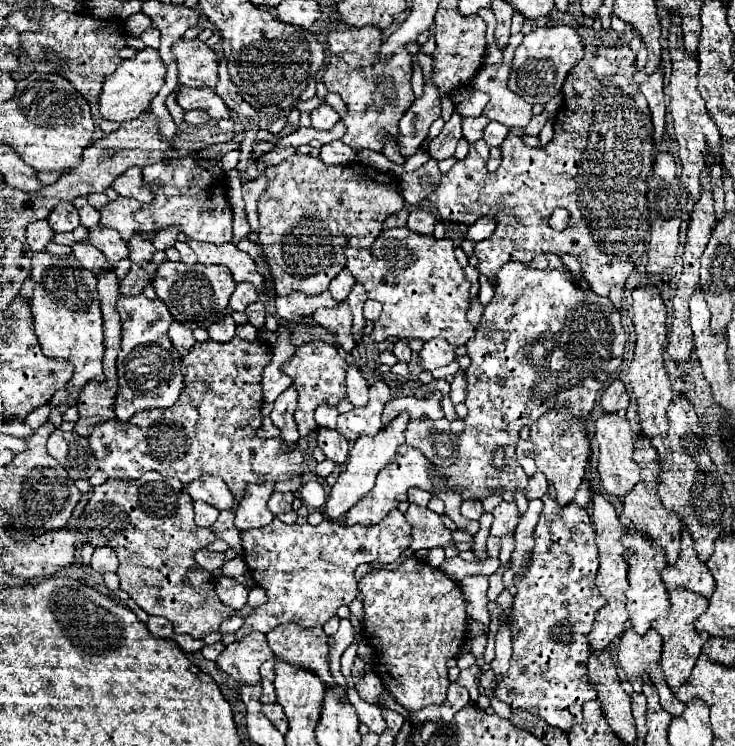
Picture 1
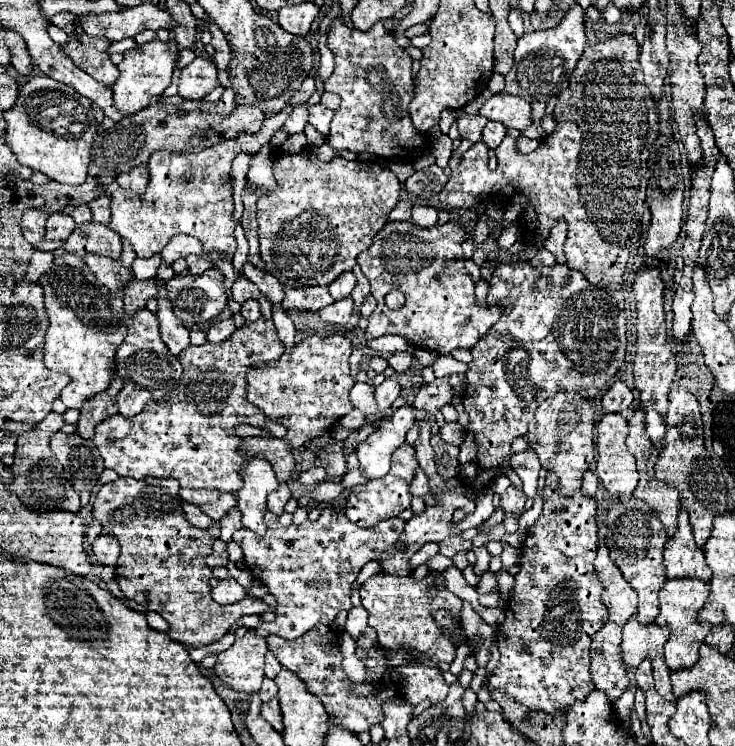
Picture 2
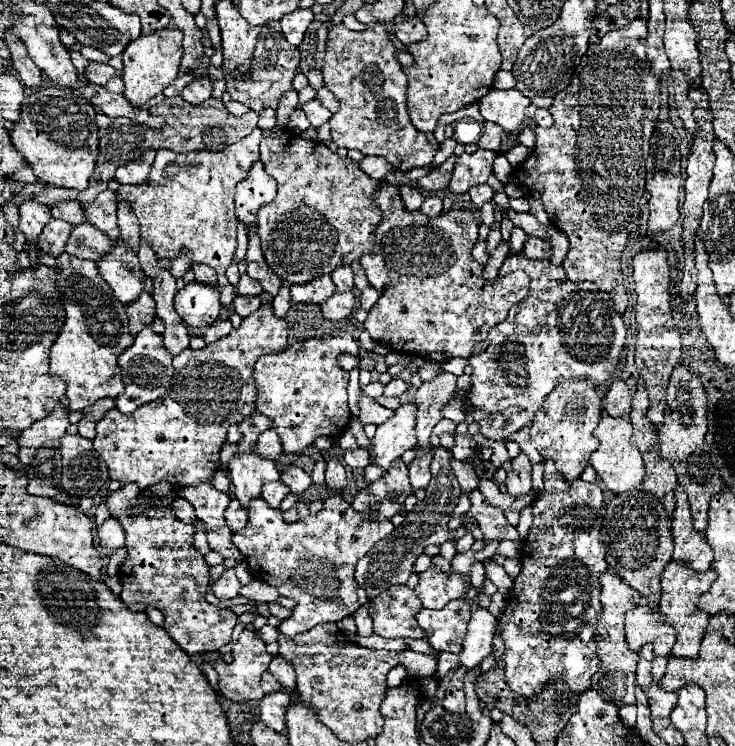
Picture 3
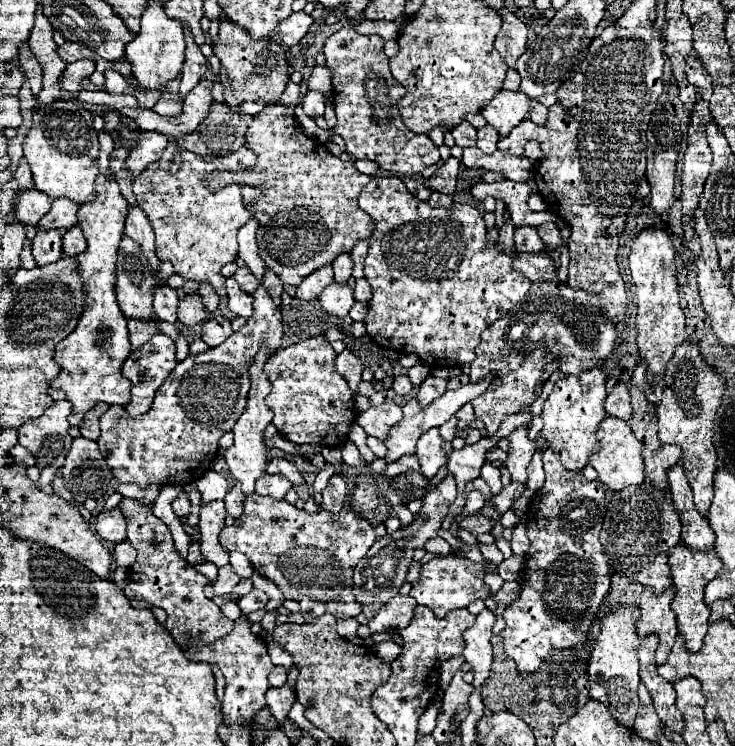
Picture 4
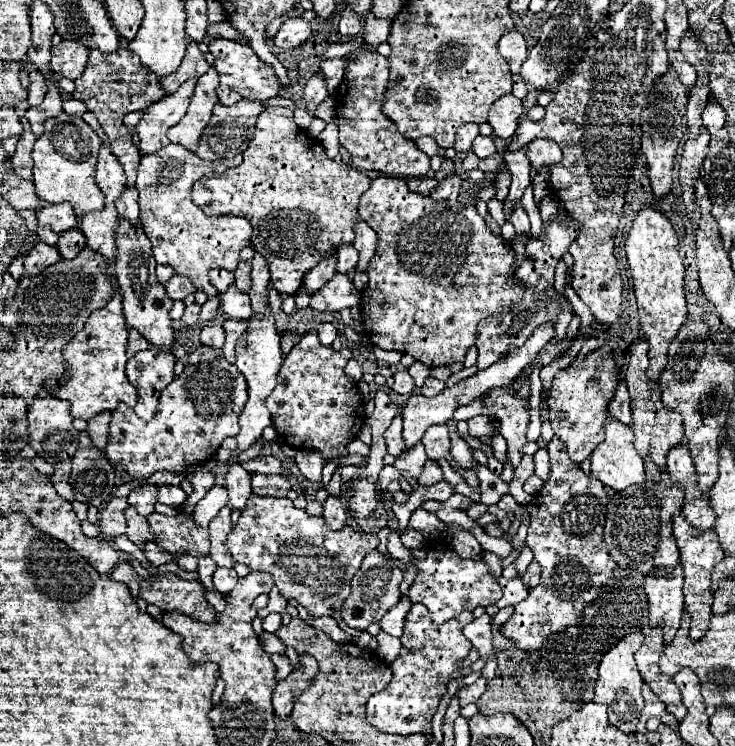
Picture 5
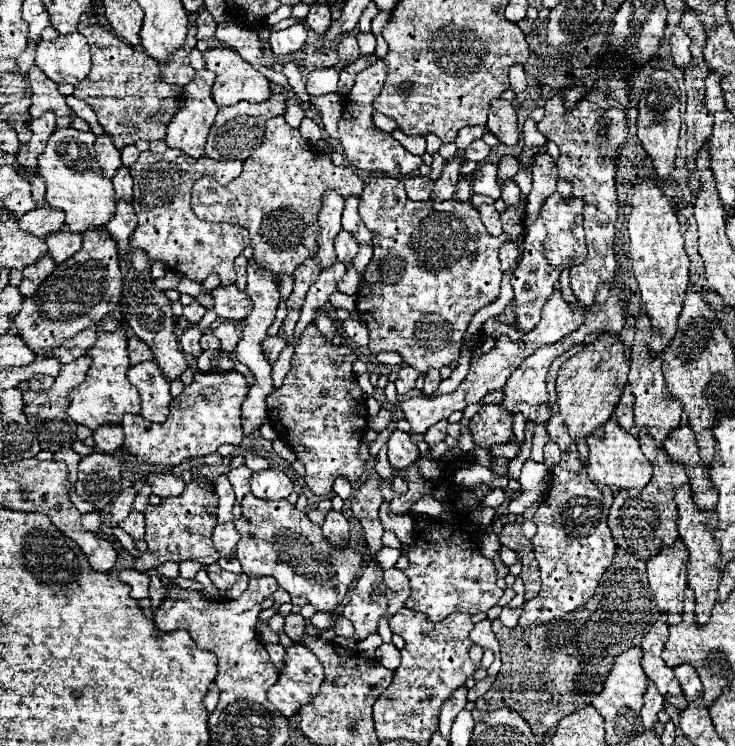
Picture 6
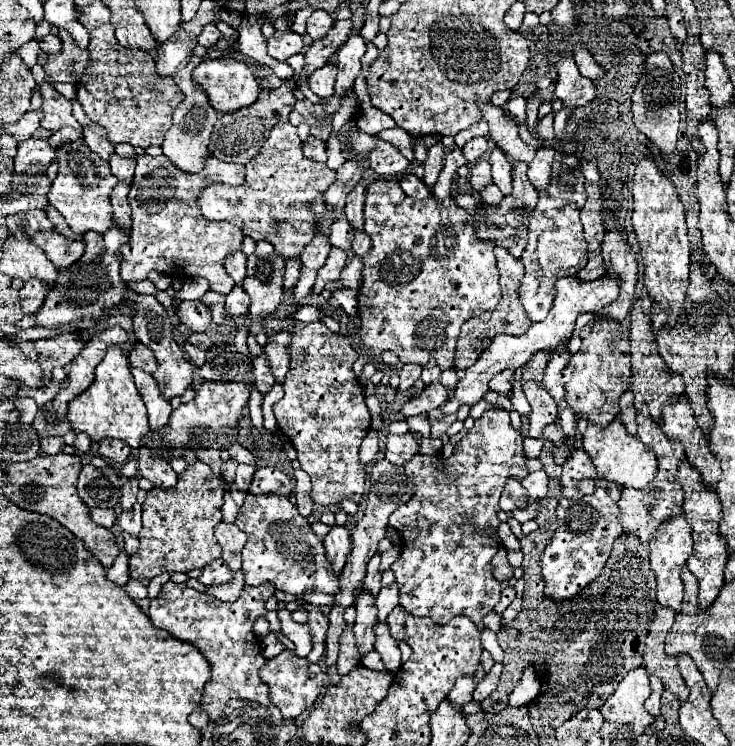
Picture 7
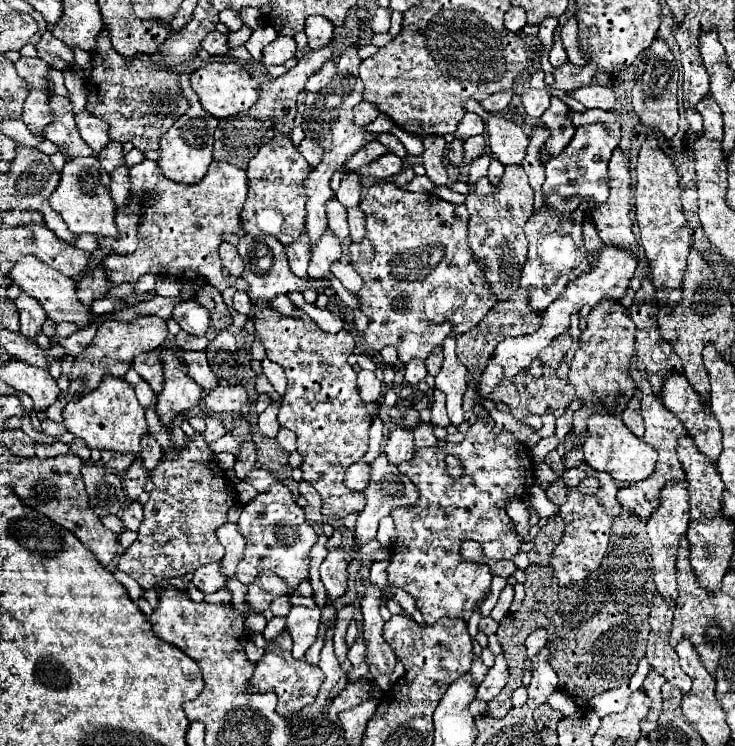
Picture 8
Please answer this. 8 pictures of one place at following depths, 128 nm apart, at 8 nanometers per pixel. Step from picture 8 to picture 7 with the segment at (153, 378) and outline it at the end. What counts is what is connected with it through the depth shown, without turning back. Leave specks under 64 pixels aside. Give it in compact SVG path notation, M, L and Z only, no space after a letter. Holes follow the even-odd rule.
M138 342L138 344L134 346L134 350L130 352L128 364L130 364L130 368L140 368L140 370L144 370L144 372L148 372L148 374L154 374L156 368L158 368L156 358L152 356L152 352L150 352L144 344L140 344L140 342Z

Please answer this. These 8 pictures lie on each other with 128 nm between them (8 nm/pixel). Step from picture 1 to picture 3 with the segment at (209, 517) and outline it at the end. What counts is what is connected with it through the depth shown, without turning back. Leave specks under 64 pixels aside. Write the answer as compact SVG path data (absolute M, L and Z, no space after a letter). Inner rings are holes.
M176 498L174 504L172 504L172 512L178 520L182 520L184 524L196 524L196 516L194 516L194 508L192 504L188 504L188 500L184 498Z

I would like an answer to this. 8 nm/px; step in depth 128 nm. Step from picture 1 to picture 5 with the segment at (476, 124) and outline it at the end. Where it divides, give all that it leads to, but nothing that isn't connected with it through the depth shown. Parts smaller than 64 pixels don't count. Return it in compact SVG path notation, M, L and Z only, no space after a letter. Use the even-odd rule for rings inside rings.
M464 124L458 128L458 134L456 134L456 144L454 148L458 152L468 152L472 148L472 140L478 136L478 126L476 124Z

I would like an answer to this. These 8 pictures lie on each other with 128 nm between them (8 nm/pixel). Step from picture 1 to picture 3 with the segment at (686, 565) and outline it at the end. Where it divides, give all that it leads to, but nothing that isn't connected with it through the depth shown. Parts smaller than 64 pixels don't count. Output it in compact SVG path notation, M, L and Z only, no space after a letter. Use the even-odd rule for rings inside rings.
M676 486L674 496L676 496L676 510L672 516L672 536L674 536L672 558L688 564L692 570L706 572L712 564L714 552L706 536L694 528L690 508L688 508L688 496L684 488Z

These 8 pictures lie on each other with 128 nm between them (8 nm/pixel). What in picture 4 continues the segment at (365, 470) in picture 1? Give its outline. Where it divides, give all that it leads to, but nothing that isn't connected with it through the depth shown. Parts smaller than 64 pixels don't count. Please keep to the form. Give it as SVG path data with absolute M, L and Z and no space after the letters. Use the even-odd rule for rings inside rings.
M486 376L486 378L482 378L480 382L476 382L476 384L466 384L466 386L460 386L460 388L456 388L456 390L446 390L438 400L434 400L432 404L428 404L428 406L420 406L418 404L418 400L408 400L406 404L404 404L404 418L392 428L392 432L388 434L388 438L386 438L386 448L388 448L388 456L386 456L386 462L394 462L394 460L398 460L398 458L402 458L402 456L406 456L406 454L414 454L414 448L416 448L416 440L420 438L420 434L422 432L426 432L428 428L432 428L432 426L442 426L446 420L450 420L464 404L468 404L472 398L476 398L478 394L482 394L482 392L486 392L486 388L490 386L490 382L492 382L492 376Z

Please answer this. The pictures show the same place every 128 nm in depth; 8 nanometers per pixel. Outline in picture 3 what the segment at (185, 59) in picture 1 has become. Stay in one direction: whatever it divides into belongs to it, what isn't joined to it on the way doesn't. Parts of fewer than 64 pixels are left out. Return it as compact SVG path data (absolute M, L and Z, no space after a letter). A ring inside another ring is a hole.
M208 76L198 78L196 82L187 85L181 92L181 96L192 106L200 106L204 100L212 96L212 82Z

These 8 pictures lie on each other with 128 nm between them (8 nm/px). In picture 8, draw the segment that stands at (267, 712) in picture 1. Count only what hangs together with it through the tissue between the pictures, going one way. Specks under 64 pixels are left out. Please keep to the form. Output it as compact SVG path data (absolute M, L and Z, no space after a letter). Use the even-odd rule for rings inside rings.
M282 632L274 638L274 642L266 646L266 652L260 658L260 662L256 662L254 674L248 680L248 690L250 692L274 692L278 696L276 712L286 718L292 712L304 708L306 704L312 704L312 700L316 700L316 694L322 682L324 682L324 672L318 666L308 664L304 658L302 660L292 658L292 638L288 632Z

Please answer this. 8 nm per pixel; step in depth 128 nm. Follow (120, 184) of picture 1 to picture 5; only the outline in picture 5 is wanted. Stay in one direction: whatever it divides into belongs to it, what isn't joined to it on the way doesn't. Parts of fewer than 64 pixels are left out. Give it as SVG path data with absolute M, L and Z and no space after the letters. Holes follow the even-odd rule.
M196 80L184 82L164 102L160 100L160 104L152 104L150 108L144 110L144 114L136 126L136 134L140 136L140 150L144 154L154 154L170 144L166 130L170 126L174 126L186 114L194 84L196 84Z

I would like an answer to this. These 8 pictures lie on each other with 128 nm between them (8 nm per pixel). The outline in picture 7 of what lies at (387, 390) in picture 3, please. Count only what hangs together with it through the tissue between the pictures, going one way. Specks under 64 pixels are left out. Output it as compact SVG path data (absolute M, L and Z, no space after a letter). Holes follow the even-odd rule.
M406 364L402 370L400 370L400 392L408 392L414 382L420 378L420 372L422 372L422 366L418 364Z

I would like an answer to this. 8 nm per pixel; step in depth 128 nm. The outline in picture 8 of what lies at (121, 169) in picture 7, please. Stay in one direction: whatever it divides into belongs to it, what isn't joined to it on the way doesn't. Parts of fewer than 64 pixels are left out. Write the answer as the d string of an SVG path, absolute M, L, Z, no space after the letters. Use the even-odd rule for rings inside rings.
M108 142L108 146L98 154L98 160L106 172L112 172L116 166L124 164L124 152L120 142Z

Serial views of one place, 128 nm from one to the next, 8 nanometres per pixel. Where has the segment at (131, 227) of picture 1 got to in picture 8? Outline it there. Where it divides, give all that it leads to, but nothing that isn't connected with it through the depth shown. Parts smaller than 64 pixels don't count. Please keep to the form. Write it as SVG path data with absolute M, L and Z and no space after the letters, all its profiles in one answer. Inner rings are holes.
M144 160L142 164L136 164L130 168L130 180L134 184L142 184L140 192L134 192L134 196L142 198L140 204L146 208L142 222L137 229L138 248L134 254L128 256L108 256L102 260L102 266L108 272L108 280L114 284L122 282L136 282L144 274L172 274L182 280L194 280L194 278L206 278L208 284L216 286L221 292L228 287L227 277L222 274L222 262L218 258L218 246L222 244L222 234L232 232L236 234L240 228L240 210L246 200L248 192L248 180L246 172L228 164L228 162L212 162L208 174L200 184L186 186L186 184L172 184L172 180L164 178L160 172L160 166L154 160Z

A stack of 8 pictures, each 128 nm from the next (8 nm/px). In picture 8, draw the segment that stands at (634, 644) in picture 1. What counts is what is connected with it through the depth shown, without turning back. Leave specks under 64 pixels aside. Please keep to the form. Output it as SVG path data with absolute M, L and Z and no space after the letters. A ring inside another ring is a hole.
M686 480L682 482L668 482L660 496L658 496L660 504L654 510L652 518L648 518L646 522L646 532L650 538L650 546L652 546L652 560L654 560L654 582L658 592L668 598L674 600L676 598L676 550L678 550L678 540L680 534L684 534L688 530L688 522L690 522L690 506L688 506L688 484Z

